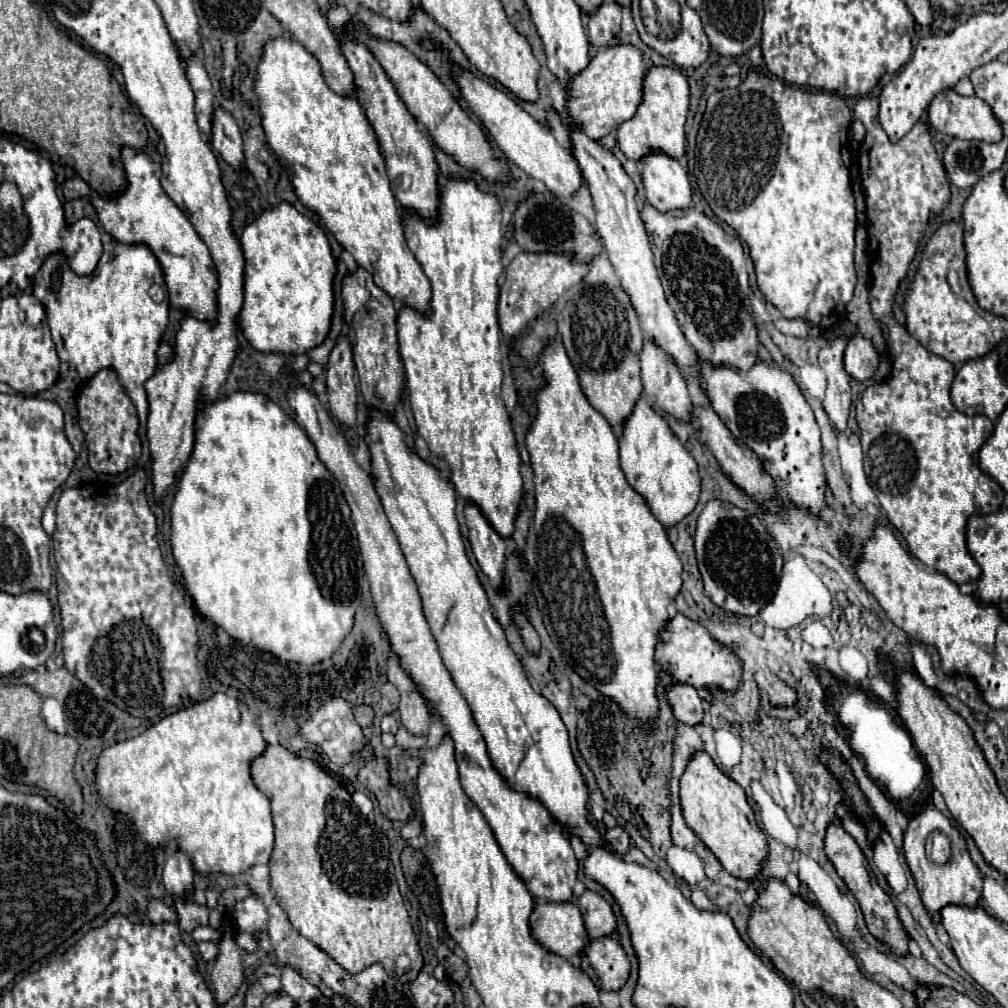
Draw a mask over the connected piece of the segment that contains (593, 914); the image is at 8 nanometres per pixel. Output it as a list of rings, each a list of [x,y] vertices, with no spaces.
[[[586,890],[580,898],[578,898],[578,906],[580,912],[584,916],[584,924],[586,930],[590,934],[590,938],[602,938],[602,936],[610,936],[616,932],[616,916],[612,906],[596,892]]]

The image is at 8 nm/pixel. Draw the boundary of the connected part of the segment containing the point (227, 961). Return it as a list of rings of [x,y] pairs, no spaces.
[[[224,938],[218,944],[220,952],[216,958],[216,968],[210,972],[210,982],[214,986],[214,998],[218,1006],[226,1004],[244,982],[244,966],[242,952],[234,938]]]

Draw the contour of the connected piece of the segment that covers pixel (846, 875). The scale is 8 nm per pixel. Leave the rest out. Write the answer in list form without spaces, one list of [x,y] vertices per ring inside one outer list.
[[[832,824],[828,826],[828,832],[826,832],[826,856],[830,858],[830,862],[834,864],[838,876],[846,882],[848,890],[854,894],[854,898],[858,900],[860,908],[862,908],[862,914],[864,914],[864,920],[866,920],[866,926],[870,930],[870,934],[880,940],[882,944],[886,944],[896,956],[906,956],[908,954],[908,934],[902,926],[902,922],[898,920],[898,912],[892,904],[892,900],[888,898],[888,894],[878,886],[876,882],[876,876],[874,872],[870,870],[868,866],[868,860],[862,852],[862,848],[854,842],[854,838],[844,832],[844,828],[840,828],[838,824]]]

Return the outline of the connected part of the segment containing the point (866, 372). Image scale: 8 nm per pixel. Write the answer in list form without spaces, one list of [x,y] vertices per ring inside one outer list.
[[[864,336],[850,338],[844,352],[844,366],[852,378],[860,382],[872,378],[874,372],[878,370],[878,364],[880,364],[880,356],[868,338]]]

